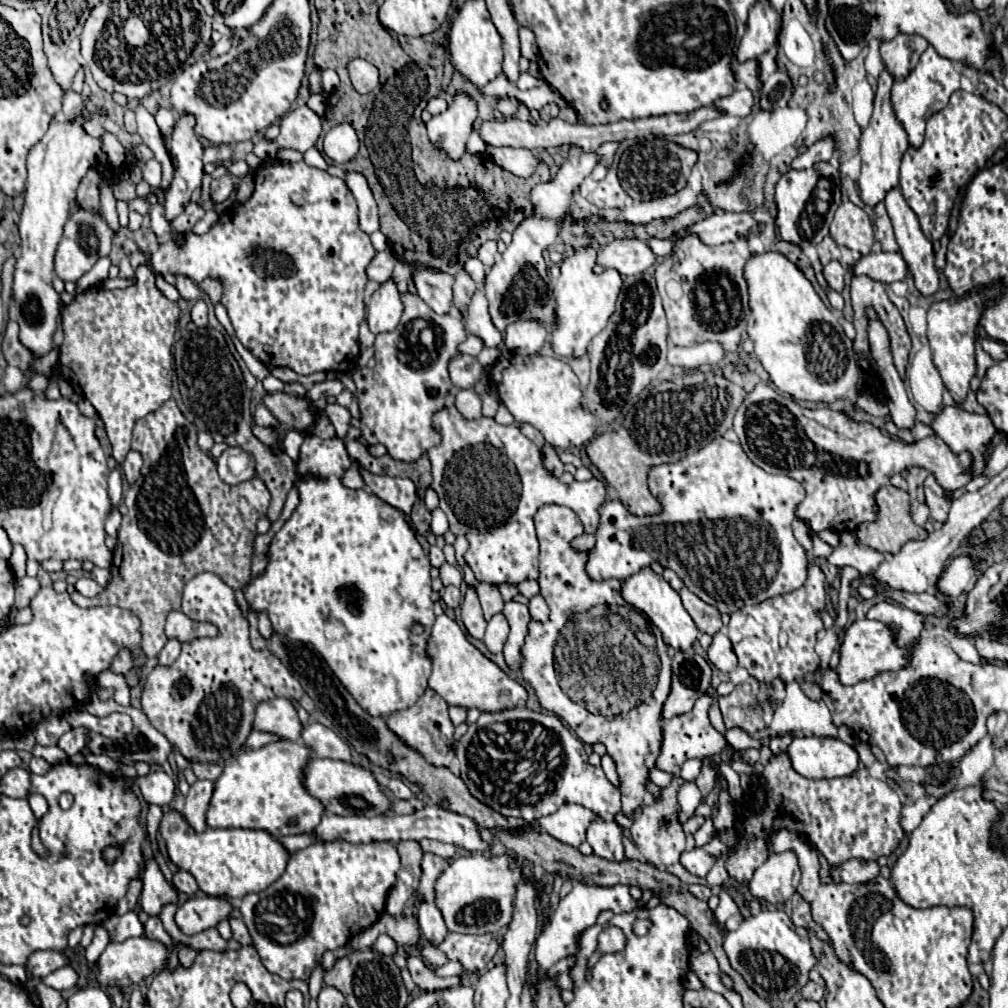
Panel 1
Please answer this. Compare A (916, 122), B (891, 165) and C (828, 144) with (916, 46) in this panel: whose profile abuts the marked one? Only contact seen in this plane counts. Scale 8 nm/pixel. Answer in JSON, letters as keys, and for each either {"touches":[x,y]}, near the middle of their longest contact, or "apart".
{"A":{"touches":[915,66]},"B":{"touches":[890,72]},"C":"apart"}

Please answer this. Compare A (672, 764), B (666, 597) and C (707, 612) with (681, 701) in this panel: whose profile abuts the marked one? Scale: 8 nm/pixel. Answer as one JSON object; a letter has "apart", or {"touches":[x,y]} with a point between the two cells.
{"A":{"touches":[688,711]},"B":{"touches":[683,650]},"C":"apart"}

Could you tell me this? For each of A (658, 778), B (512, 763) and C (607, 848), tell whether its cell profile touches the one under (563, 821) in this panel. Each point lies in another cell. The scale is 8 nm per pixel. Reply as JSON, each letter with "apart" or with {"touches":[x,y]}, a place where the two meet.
{"A":"apart","B":{"touches":[562,805]},"C":{"touches":[587,828]}}

